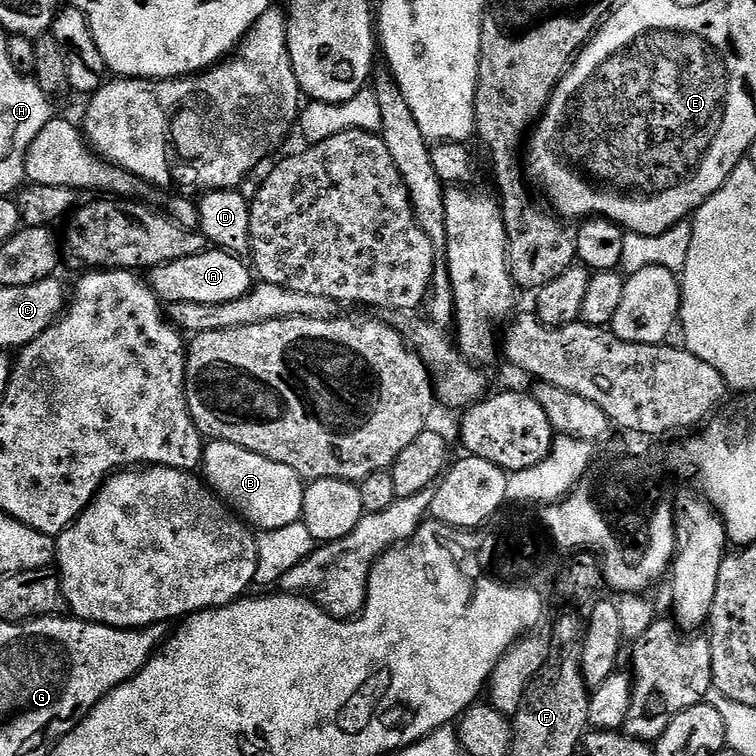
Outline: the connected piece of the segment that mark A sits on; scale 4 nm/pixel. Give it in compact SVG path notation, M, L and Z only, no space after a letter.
M205 250L190 258L178 258L151 269L150 283L156 297L165 305L182 302L221 304L242 298L254 287L254 272L239 255L223 250Z

